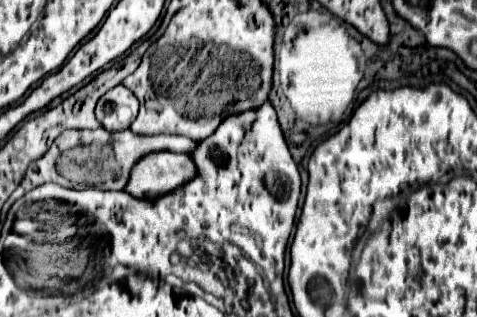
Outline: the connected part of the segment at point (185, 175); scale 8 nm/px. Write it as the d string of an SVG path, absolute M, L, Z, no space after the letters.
M152 152L144 156L130 174L126 192L140 200L156 200L196 176L196 164L188 154Z

